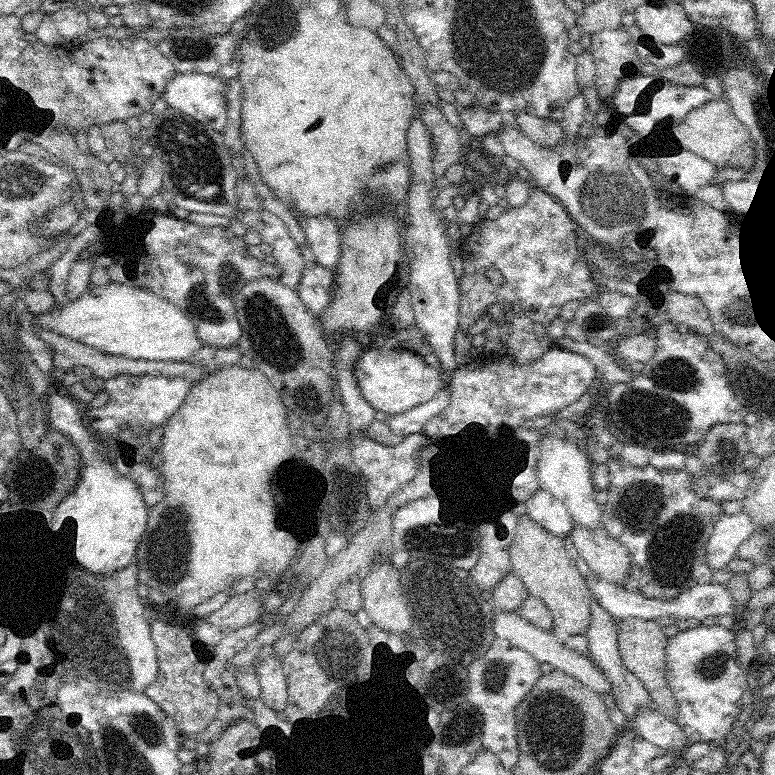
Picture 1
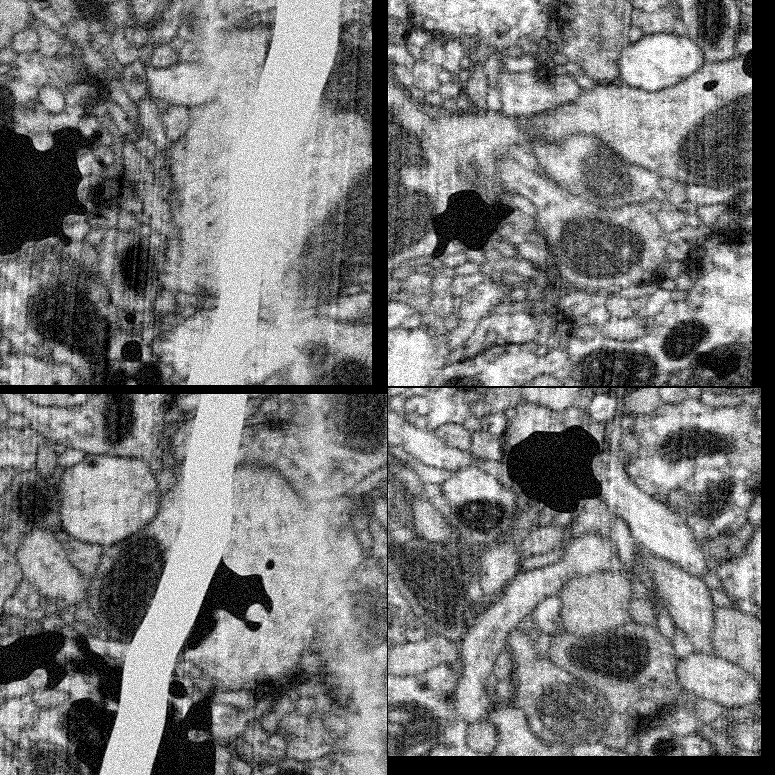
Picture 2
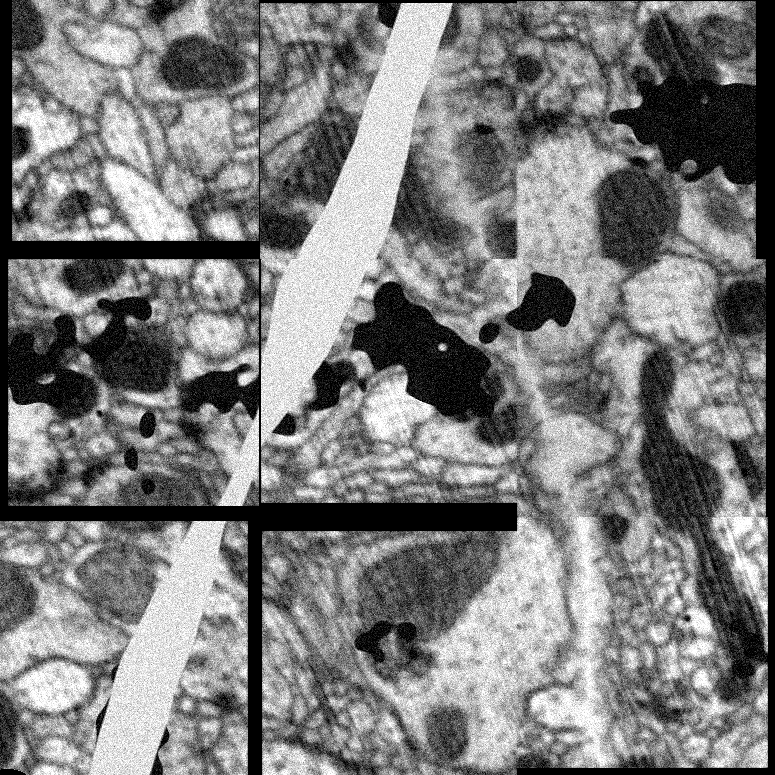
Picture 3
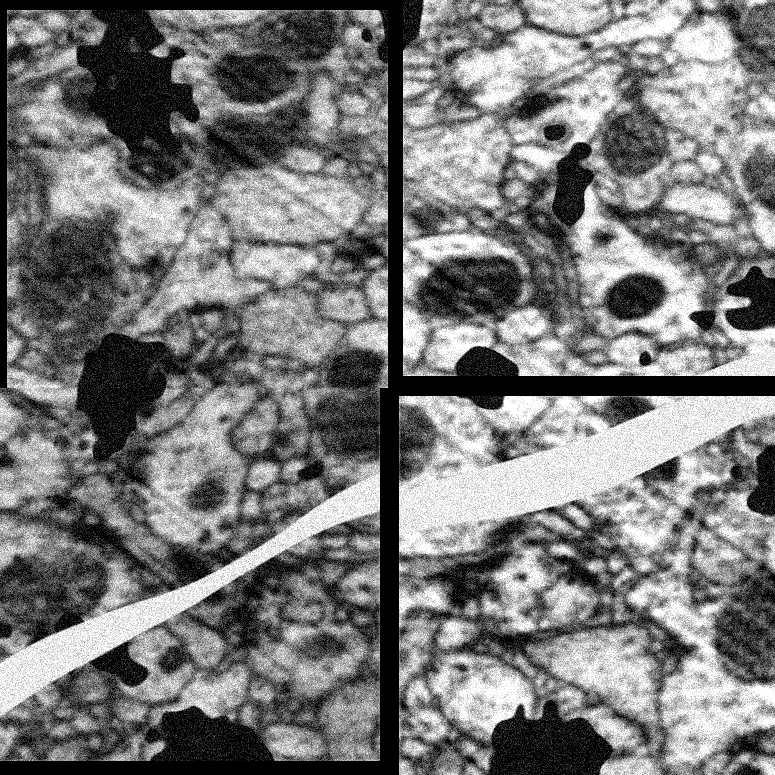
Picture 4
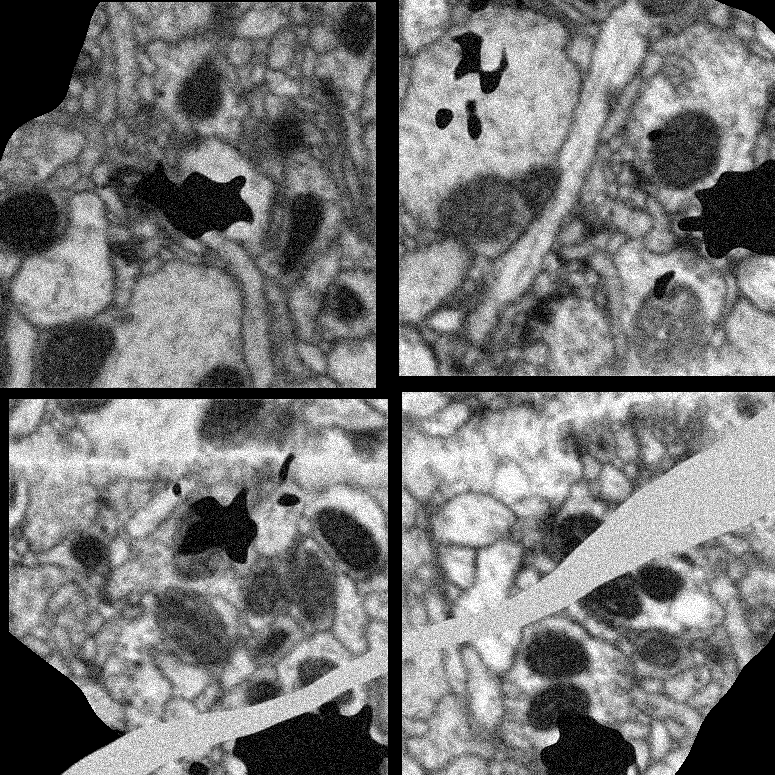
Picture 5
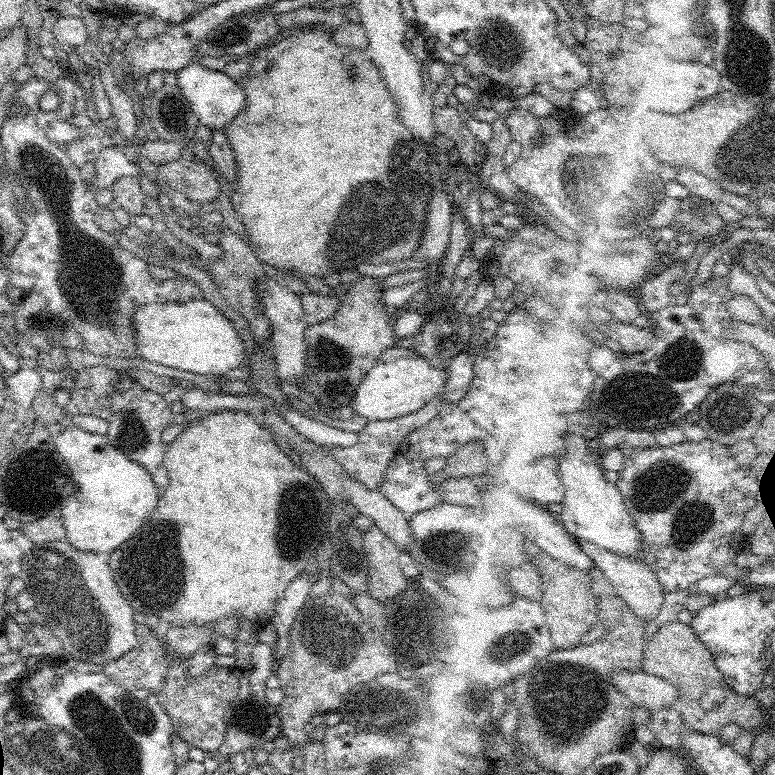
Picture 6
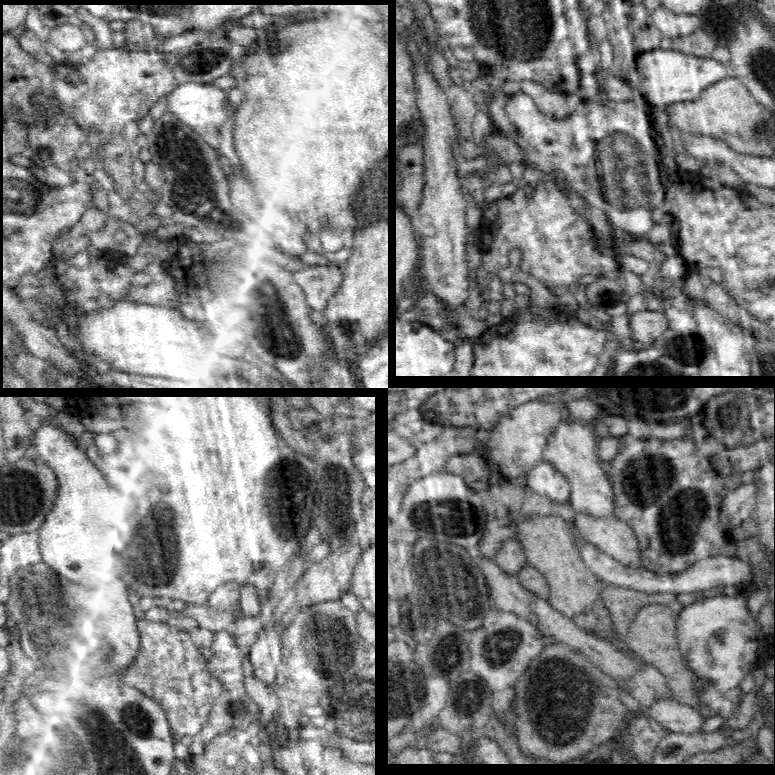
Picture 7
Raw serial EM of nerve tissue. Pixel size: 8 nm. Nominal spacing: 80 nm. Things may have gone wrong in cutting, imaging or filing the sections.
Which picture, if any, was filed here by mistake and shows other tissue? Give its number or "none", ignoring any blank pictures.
4

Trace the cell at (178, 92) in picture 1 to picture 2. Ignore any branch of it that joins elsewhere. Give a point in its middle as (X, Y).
(187, 84)

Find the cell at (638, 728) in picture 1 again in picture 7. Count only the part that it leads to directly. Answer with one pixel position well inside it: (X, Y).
(679, 718)

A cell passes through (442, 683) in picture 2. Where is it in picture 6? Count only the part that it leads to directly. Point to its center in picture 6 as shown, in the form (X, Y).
(368, 774)

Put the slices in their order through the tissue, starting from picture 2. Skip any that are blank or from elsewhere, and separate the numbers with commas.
2, 3, 6, 5, 7, 1

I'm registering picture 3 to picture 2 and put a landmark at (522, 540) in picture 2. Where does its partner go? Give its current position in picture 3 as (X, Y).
(250, 182)

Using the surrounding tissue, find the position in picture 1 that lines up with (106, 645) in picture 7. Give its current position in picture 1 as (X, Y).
(119, 649)

